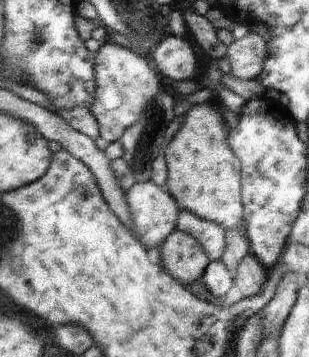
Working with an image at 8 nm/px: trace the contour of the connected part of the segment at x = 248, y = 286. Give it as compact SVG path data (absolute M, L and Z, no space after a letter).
M251 253L247 254L238 265L233 285L240 289L243 298L259 295L267 281L268 269Z

